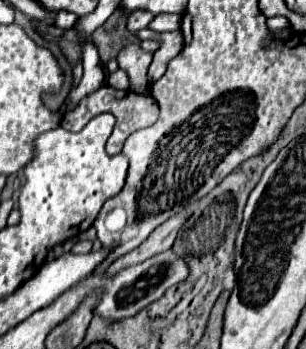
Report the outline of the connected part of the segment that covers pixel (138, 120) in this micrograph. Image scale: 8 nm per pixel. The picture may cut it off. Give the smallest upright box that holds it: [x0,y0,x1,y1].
[62,85,158,155]

